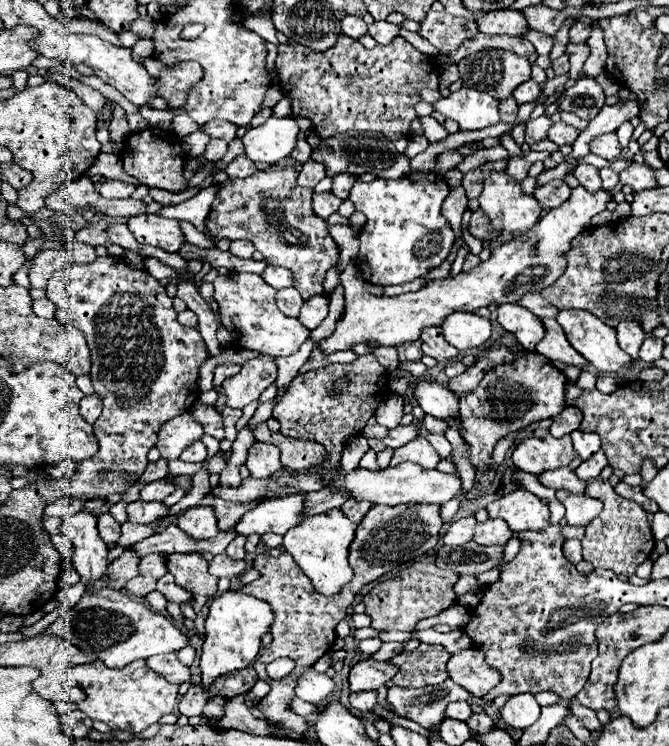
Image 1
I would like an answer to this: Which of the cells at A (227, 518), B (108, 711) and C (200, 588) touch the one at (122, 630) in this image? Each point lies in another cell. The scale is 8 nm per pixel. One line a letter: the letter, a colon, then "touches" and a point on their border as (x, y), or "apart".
A: apart
B: touches (121, 667)
C: apart

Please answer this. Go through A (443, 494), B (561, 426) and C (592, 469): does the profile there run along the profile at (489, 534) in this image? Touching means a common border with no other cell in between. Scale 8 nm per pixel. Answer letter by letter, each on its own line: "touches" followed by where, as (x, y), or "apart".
A: apart
B: apart
C: apart

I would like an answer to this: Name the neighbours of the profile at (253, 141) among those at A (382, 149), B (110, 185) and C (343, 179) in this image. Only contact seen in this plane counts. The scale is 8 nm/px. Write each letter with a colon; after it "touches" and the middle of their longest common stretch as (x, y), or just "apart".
A: apart
B: apart
C: apart

